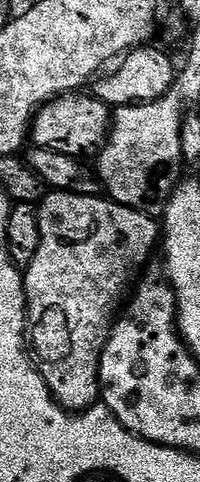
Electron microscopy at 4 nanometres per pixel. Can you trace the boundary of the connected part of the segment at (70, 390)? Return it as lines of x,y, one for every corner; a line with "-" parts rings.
49,191
38,205
38,226
38,254
34,254
34,262
30,262
23,273
24,299
28,313
26,336
40,376
52,391
56,403
69,414
79,414
101,399
100,351
104,349
112,332
122,301
129,295
130,285
137,279
136,271
147,262
148,255
155,244
157,247
162,232
157,221
148,217
145,212
122,206
111,198
54,191

